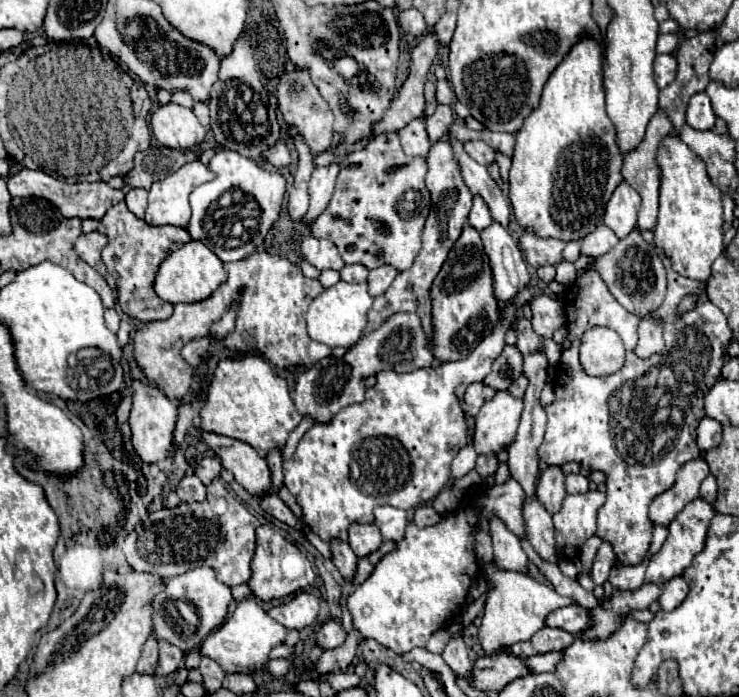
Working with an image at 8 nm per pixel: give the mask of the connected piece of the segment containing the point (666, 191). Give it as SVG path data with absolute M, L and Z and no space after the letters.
M669 135L661 141L657 151L657 165L661 169L661 189L659 189L659 221L653 229L655 245L661 247L669 259L673 259L673 269L677 273L685 273L691 279L707 281L711 275L713 261L723 253L723 207L721 207L721 191L711 183L707 175L705 161L691 151L687 143L683 143L677 135Z

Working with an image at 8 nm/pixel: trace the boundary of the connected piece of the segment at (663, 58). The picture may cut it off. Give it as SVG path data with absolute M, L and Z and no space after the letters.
M657 55L655 57L655 83L659 89L665 89L675 81L677 75L677 59L675 55Z

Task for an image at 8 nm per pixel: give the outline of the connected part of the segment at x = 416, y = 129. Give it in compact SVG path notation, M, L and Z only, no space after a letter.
M413 119L409 125L405 125L399 131L399 139L401 139L405 155L409 155L409 157L427 157L431 141L427 137L423 119Z

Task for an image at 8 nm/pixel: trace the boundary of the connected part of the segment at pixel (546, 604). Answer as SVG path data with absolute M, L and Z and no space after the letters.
M495 563L485 565L483 573L489 585L489 593L485 599L483 623L479 627L479 641L487 655L497 653L505 645L513 645L517 641L529 639L535 631L539 631L545 625L545 617L551 611L573 603L571 597L559 595L553 587L541 585L537 579L533 579L527 573L499 569Z

